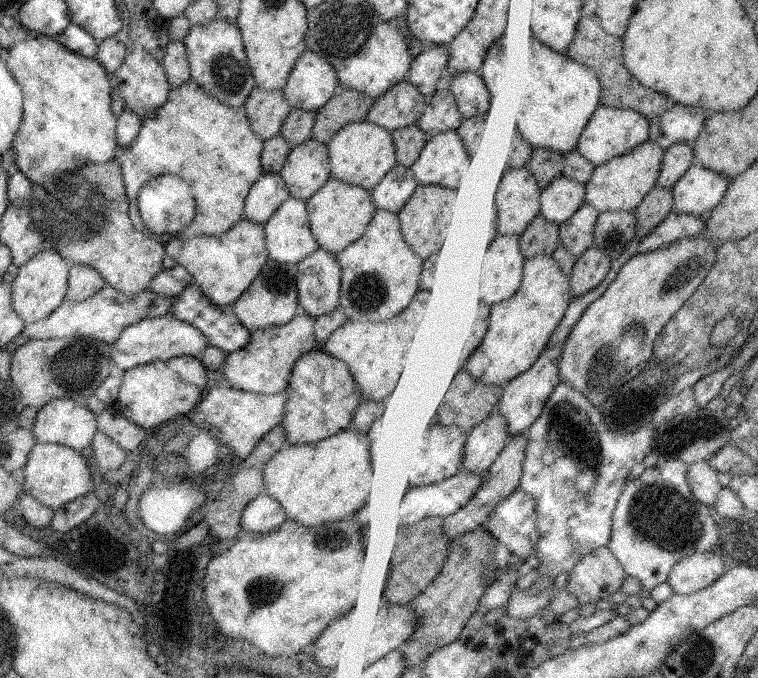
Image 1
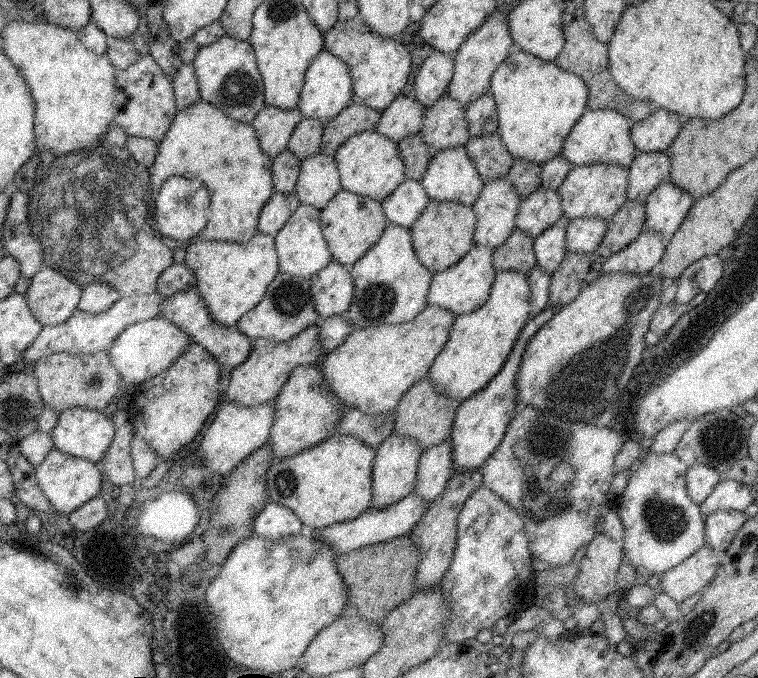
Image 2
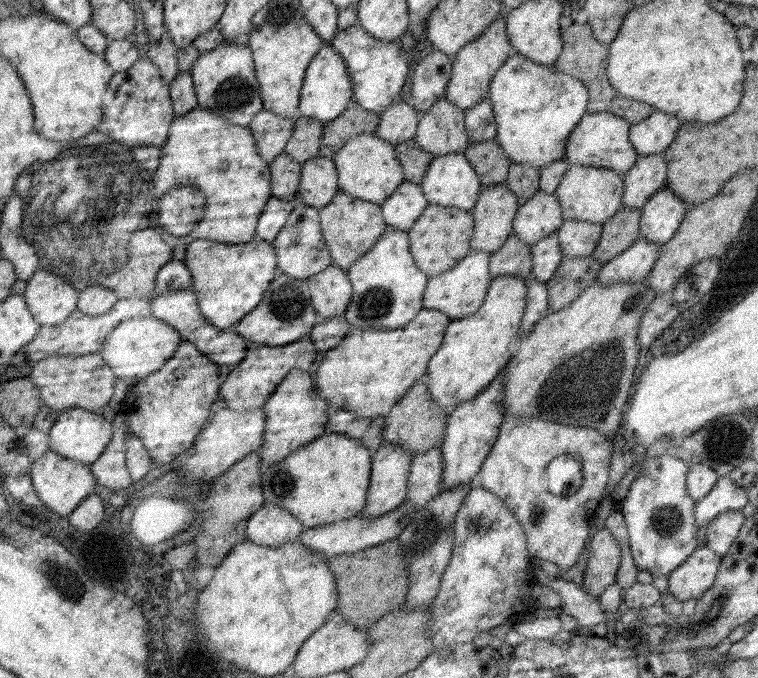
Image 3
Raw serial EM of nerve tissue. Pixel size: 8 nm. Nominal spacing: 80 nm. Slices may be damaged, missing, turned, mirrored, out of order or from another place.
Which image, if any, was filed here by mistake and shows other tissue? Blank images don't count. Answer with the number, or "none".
none

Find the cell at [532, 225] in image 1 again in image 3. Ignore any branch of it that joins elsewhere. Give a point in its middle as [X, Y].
[513, 259]

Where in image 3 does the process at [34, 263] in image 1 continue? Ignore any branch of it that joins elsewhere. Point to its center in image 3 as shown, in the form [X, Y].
[49, 299]

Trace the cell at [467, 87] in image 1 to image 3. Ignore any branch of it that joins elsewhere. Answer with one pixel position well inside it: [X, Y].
[480, 124]

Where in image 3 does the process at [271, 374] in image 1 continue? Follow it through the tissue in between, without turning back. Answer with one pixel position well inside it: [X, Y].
[248, 387]

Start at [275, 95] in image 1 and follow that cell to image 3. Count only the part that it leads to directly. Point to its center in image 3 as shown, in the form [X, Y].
[271, 132]

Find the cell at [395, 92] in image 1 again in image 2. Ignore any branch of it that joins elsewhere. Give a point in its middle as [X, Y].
[404, 116]

